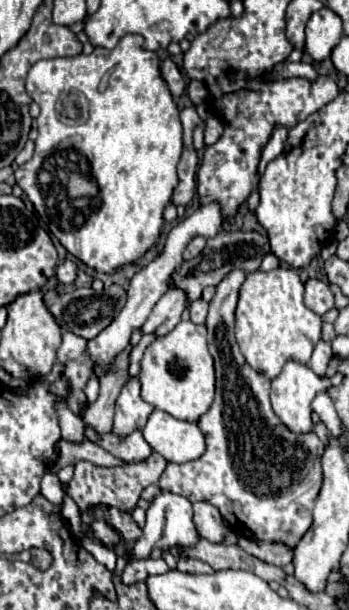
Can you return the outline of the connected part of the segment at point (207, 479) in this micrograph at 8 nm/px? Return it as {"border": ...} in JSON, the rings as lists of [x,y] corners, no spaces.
{"border":[[[234,270],[216,286],[216,294],[210,302],[210,310],[206,318],[208,350],[214,358],[214,370],[216,370],[214,402],[210,410],[202,414],[196,422],[206,438],[206,450],[200,458],[184,464],[168,462],[166,470],[160,476],[160,488],[180,494],[190,502],[208,502],[216,506],[222,518],[232,528],[232,532],[236,532],[238,536],[264,540],[264,542],[280,542],[280,544],[286,544],[288,548],[294,548],[300,542],[300,538],[306,534],[306,530],[312,526],[312,508],[322,486],[320,458],[324,454],[324,444],[314,432],[296,434],[296,432],[290,432],[280,422],[268,398],[270,380],[264,374],[252,370],[238,348],[238,342],[234,338],[234,310],[236,310],[236,298],[240,292],[240,282],[244,282],[244,278],[246,274],[242,270]]]}

